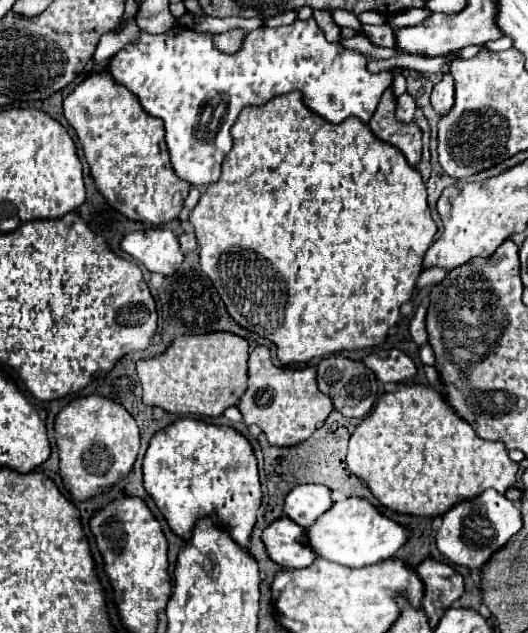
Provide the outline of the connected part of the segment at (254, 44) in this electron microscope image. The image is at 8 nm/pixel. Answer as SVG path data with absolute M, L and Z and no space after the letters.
M309 18L295 20L291 26L253 30L237 54L215 50L211 34L197 34L191 28L175 26L163 34L141 32L139 42L117 52L107 70L115 82L137 96L149 114L165 122L165 142L175 174L205 190L219 180L221 162L233 146L229 130L245 106L263 106L275 96L299 90L309 110L329 122L355 116L369 124L393 74L371 74L365 66L365 56L327 42Z

